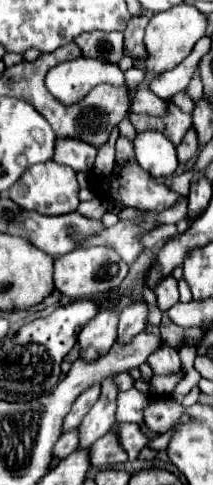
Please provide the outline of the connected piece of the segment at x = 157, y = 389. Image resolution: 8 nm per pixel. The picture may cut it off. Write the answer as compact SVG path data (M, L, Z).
M183 370L171 376L155 376L150 381L150 392L158 395L169 395L173 392L179 381L185 378L187 372Z

